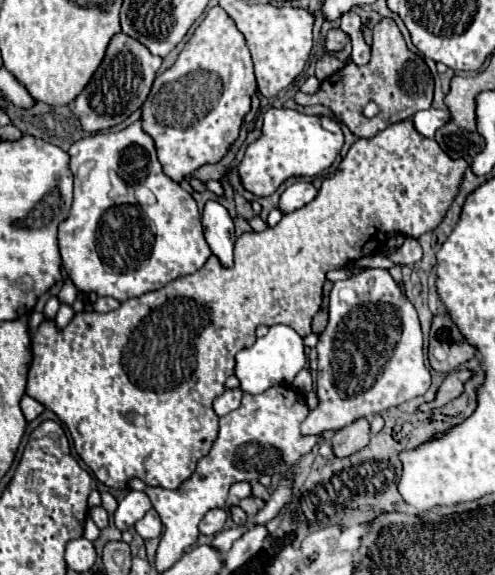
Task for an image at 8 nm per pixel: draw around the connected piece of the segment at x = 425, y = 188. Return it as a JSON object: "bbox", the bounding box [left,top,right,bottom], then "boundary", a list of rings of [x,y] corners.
{"bbox":[27,120,467,490],"boundary":[[[411,120],[407,122],[397,122],[387,126],[383,132],[379,132],[373,138],[361,138],[357,140],[347,156],[339,162],[335,174],[327,180],[323,180],[319,194],[315,196],[315,200],[311,200],[307,206],[289,212],[281,218],[281,222],[275,228],[267,228],[263,232],[245,232],[237,238],[235,242],[235,258],[233,258],[233,266],[225,268],[217,256],[209,256],[209,260],[205,262],[205,266],[201,270],[197,270],[195,274],[189,276],[181,276],[173,282],[169,282],[167,286],[147,292],[143,296],[125,300],[119,304],[117,310],[111,312],[93,312],[93,310],[83,310],[79,314],[73,316],[73,320],[65,326],[65,328],[57,328],[55,320],[43,320],[37,328],[37,332],[33,334],[33,364],[31,364],[31,372],[29,372],[29,380],[27,380],[27,394],[31,398],[35,398],[37,402],[41,402],[45,408],[53,410],[61,422],[67,424],[71,438],[73,438],[73,446],[79,454],[79,458],[93,470],[95,478],[99,482],[103,482],[109,488],[127,488],[127,480],[137,476],[141,478],[147,486],[163,486],[169,490],[175,490],[175,486],[179,486],[179,482],[187,480],[193,470],[195,470],[195,462],[199,458],[203,458],[203,454],[207,454],[207,450],[211,450],[211,442],[215,440],[215,434],[219,430],[219,418],[215,416],[215,412],[211,410],[213,400],[225,392],[223,382],[227,380],[227,376],[233,374],[235,368],[235,354],[247,346],[253,346],[253,336],[255,336],[255,328],[265,324],[265,326],[273,326],[273,324],[287,324],[291,326],[301,338],[305,338],[307,334],[311,334],[311,318],[317,314],[319,306],[321,306],[321,298],[323,298],[323,282],[325,282],[325,274],[333,268],[341,268],[347,264],[347,260],[357,260],[361,256],[371,256],[371,254],[379,254],[387,242],[387,234],[391,232],[399,232],[411,238],[417,238],[429,230],[433,230],[445,216],[447,208],[451,206],[453,198],[459,192],[459,184],[463,178],[463,172],[467,168],[465,160],[451,160],[447,158],[447,154],[443,154],[443,150],[439,150],[439,144],[435,140],[423,138],[421,134],[415,134],[415,130],[411,130]]]}

